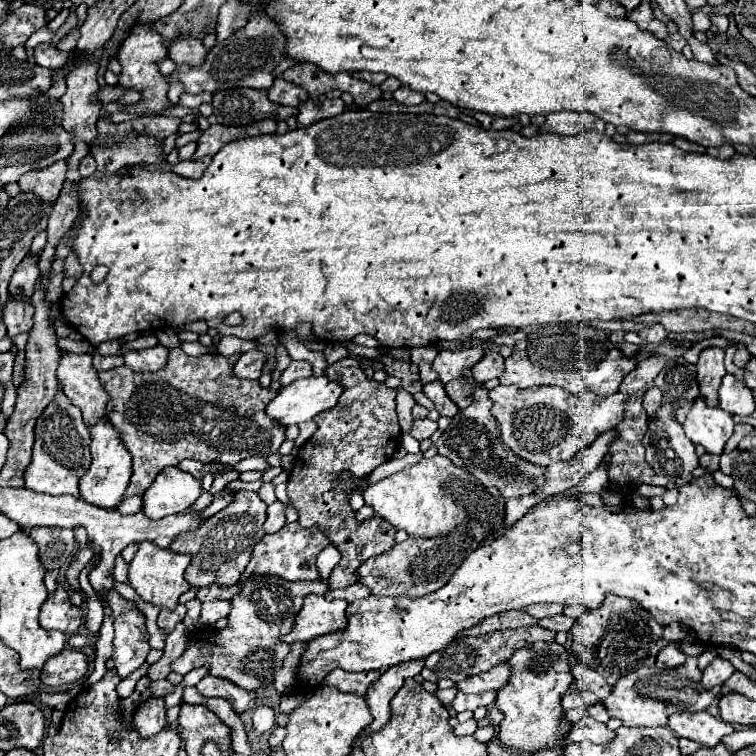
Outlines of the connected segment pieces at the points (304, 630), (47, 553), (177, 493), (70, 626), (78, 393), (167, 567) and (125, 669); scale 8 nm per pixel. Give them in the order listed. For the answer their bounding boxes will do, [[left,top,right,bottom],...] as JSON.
[[282,595,346,643],[30,529,74,569],[142,467,202,519],[40,583,82,635],[58,353,110,425],[128,541,190,609],[112,609,150,679]]

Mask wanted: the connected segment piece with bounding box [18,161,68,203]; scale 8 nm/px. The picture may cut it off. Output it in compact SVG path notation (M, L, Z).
M56 161L50 169L40 169L38 173L26 173L26 177L20 177L18 183L22 191L34 193L48 203L56 203L66 179L66 171L68 171L66 161Z

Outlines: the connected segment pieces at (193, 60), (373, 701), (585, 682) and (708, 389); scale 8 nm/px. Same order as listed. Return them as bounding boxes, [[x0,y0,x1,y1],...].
[[168,37,206,67],[358,659,424,741],[572,663,610,703],[696,347,726,405]]

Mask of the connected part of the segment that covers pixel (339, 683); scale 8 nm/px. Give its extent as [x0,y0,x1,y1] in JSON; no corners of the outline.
[322,669,380,695]

